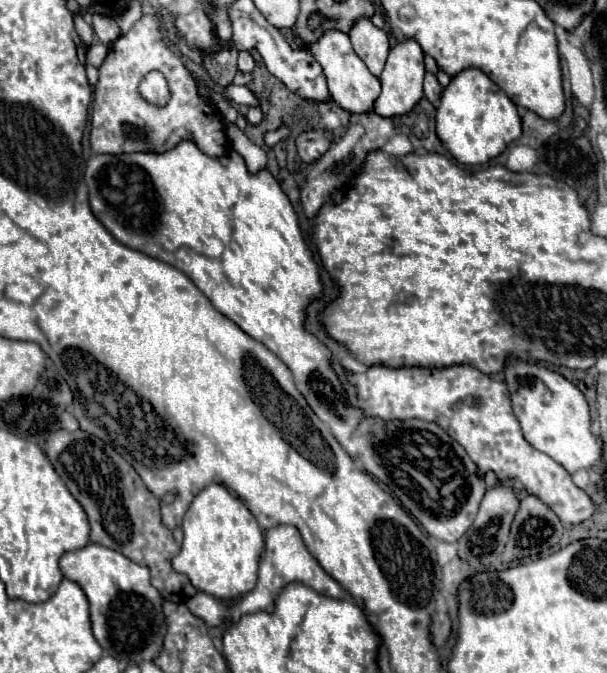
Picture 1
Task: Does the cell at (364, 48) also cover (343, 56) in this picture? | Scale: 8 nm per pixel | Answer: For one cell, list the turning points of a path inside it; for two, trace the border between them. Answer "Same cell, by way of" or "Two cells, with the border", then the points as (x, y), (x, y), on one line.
Two cells, with the border (349, 35), (355, 54), (363, 60), (369, 72), (380, 79)

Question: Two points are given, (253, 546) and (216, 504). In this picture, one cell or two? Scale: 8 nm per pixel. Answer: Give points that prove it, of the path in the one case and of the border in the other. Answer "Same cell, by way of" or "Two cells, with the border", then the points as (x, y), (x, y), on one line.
Same cell, by way of (253, 543), (243, 520)

